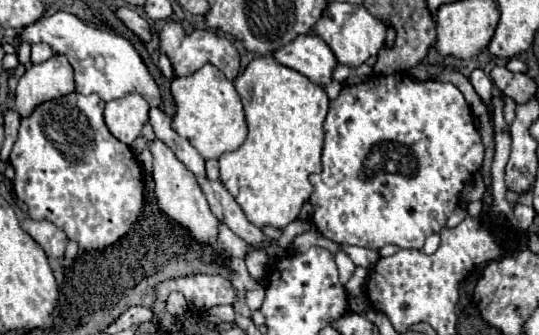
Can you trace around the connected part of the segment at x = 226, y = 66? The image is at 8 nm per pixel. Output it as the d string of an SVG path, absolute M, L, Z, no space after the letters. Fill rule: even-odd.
M168 22L162 28L162 32L160 32L160 50L166 56L170 56L176 76L188 76L188 74L196 72L198 68L202 68L206 62L218 66L228 80L234 80L238 70L240 70L240 56L238 56L238 50L234 48L234 44L230 40L216 36L210 30L194 30L192 34L184 34L184 30L178 22Z

